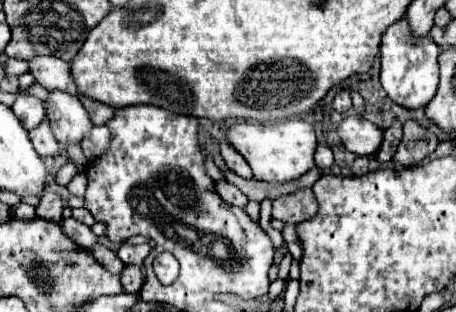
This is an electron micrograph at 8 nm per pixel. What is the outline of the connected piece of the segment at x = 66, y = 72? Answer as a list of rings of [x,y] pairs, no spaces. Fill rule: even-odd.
[[[30,58],[28,72],[46,90],[60,90],[66,94],[76,94],[76,84],[70,76],[70,64],[60,58]]]

